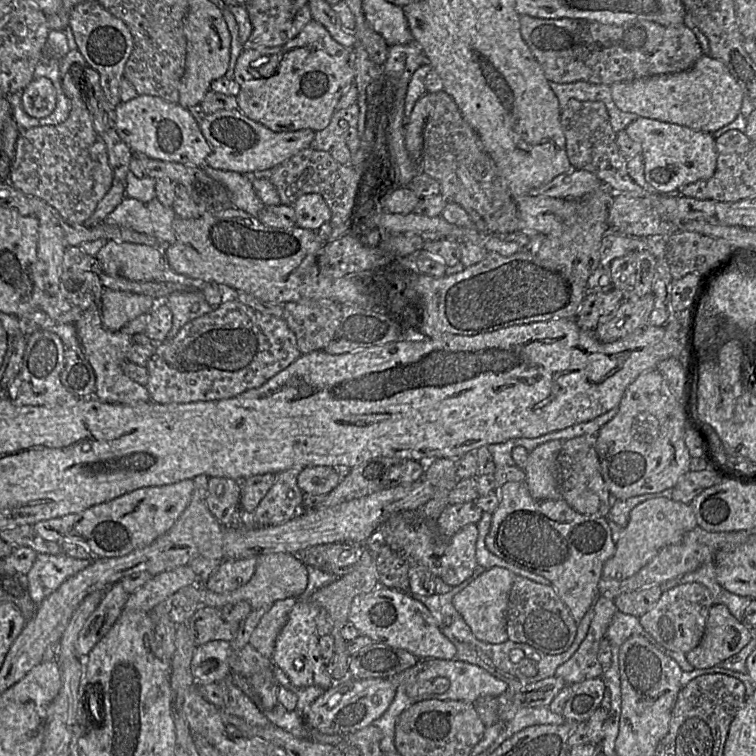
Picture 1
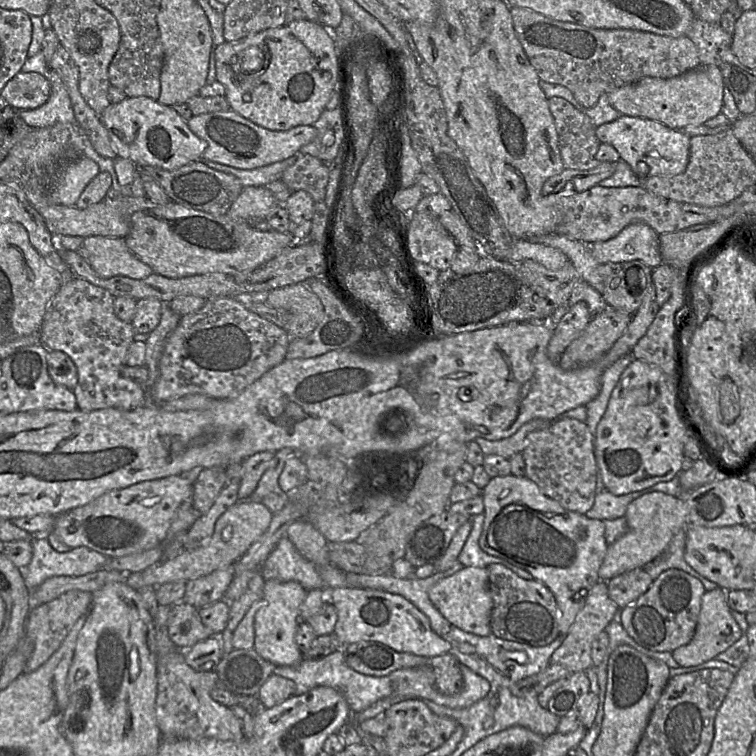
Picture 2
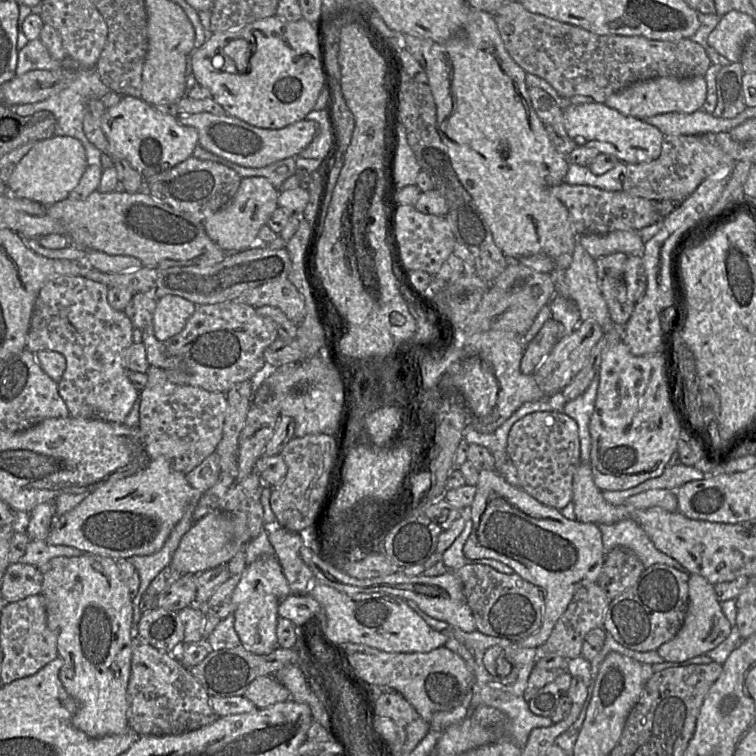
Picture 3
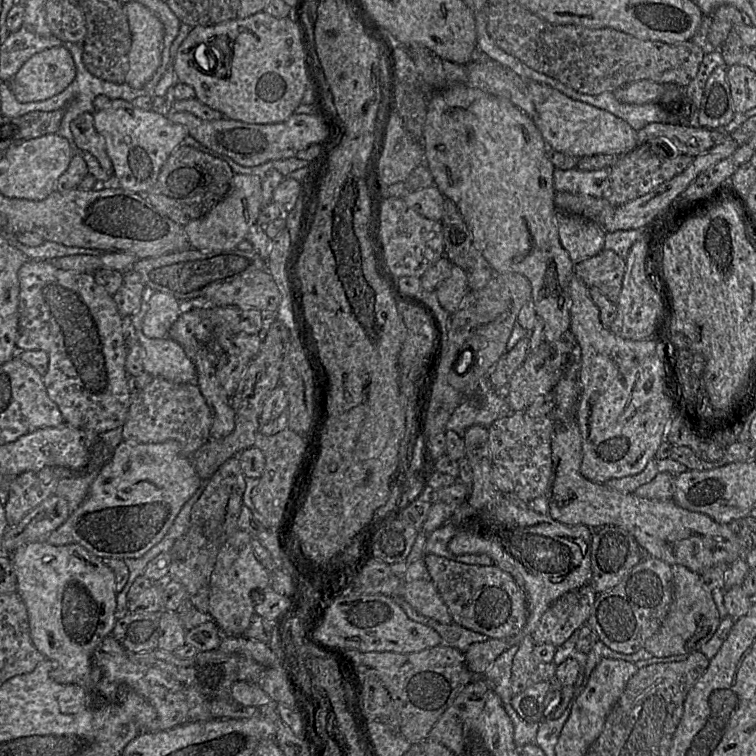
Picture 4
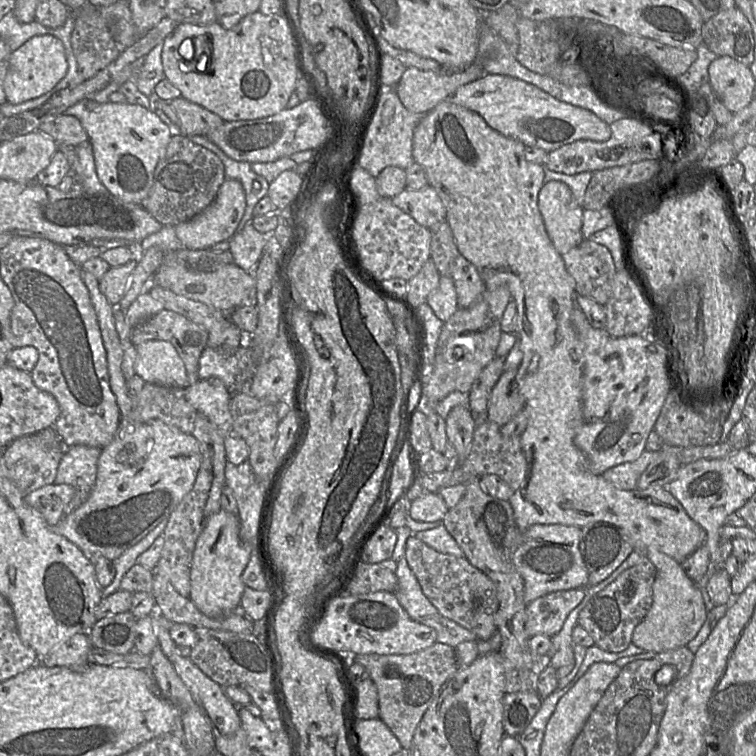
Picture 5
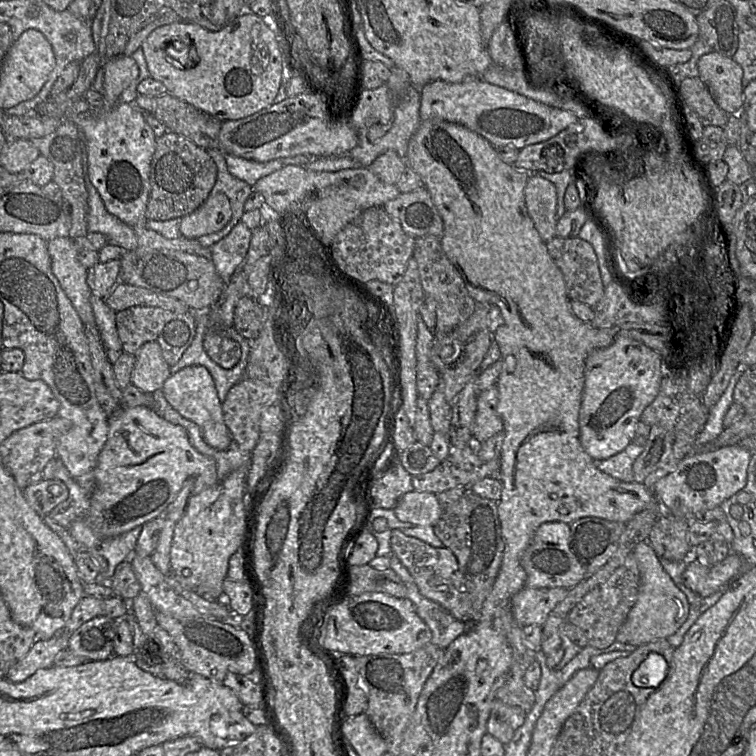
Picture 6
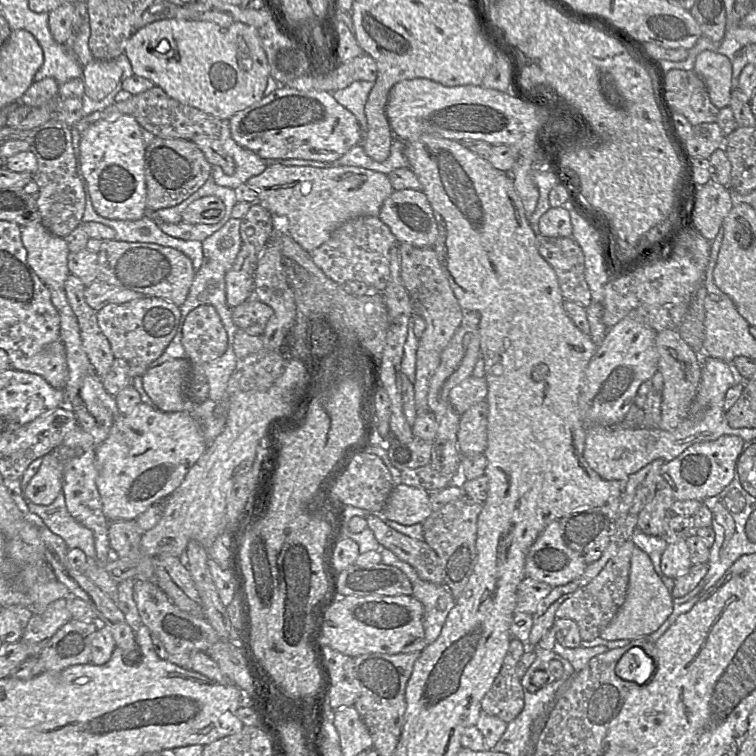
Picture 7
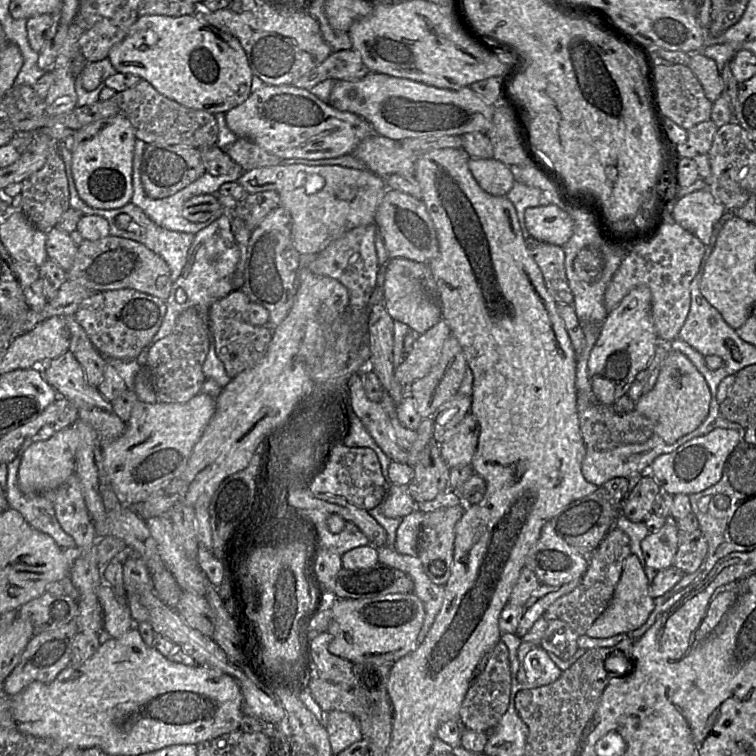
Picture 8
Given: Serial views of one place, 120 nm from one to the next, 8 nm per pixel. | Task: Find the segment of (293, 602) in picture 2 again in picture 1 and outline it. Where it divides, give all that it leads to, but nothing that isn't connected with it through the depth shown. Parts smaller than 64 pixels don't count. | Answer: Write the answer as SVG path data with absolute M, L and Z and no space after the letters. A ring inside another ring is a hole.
M309 598L300 599L288 614L288 619L276 640L271 660L274 665L283 670L299 688L318 686L323 691L330 688L334 680L327 671L327 663L322 657L319 647L319 634L317 631L317 617L321 607L309 601Z

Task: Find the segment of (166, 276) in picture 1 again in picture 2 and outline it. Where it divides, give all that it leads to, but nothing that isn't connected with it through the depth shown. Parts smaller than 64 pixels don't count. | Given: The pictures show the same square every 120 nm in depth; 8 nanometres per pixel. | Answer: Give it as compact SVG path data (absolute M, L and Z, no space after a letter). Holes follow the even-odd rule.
M86 237L76 252L104 278L126 276L132 279L144 279L154 273L150 266L129 250L124 238Z

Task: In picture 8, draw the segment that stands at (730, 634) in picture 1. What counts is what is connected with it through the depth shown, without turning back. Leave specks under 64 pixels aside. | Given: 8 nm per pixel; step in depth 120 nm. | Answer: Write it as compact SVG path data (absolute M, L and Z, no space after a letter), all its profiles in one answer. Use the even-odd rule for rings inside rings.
M630 554L624 561L622 574L612 600L585 635L608 638L617 634L627 634L645 624L655 607L655 598L650 595L651 582L639 558Z

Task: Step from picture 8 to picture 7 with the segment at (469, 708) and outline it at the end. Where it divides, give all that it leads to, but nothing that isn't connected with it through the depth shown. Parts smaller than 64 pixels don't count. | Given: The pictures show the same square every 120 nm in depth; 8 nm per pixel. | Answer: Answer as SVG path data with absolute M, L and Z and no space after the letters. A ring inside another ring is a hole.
M516 638L510 641L502 667L481 701L481 711L506 723L514 720L524 707L524 689L517 676L517 665L527 647Z

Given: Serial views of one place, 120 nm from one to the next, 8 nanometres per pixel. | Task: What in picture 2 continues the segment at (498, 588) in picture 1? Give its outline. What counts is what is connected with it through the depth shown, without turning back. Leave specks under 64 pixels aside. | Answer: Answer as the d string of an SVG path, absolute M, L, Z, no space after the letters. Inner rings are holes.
M463 567L432 585L428 590L428 596L439 612L458 628L479 636L492 634L490 619L493 600L489 591L486 568Z

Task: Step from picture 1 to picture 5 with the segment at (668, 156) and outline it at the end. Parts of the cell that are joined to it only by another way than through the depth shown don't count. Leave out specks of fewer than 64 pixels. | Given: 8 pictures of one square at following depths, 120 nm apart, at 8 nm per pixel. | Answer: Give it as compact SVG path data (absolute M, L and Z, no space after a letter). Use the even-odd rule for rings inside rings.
M485 74L459 87L449 98L453 103L478 113L486 123L504 136L526 147L547 152L578 140L606 141L611 127L593 112L557 100L535 85L510 76Z

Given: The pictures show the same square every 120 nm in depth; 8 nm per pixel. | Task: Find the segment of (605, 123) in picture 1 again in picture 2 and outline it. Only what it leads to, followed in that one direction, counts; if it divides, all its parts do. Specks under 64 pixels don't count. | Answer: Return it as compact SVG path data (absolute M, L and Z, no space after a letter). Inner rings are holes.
M561 97L548 98L548 104L565 168L589 170L598 166L596 153L601 143L592 120Z

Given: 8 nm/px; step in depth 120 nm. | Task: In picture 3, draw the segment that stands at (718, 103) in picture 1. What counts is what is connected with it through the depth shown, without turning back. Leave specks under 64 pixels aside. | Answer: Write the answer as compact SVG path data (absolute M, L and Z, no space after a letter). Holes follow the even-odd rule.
M704 76L688 79L675 77L651 78L638 81L611 94L604 104L626 116L638 119L670 112L690 114L703 107L707 98L707 91L708 87Z

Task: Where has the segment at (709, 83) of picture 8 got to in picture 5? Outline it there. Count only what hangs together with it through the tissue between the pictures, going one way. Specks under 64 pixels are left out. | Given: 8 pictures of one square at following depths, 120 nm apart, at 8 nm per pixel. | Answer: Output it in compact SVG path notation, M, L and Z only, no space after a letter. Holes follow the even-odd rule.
M718 56L709 65L708 75L713 91L733 114L754 98L755 79L749 66L729 56Z

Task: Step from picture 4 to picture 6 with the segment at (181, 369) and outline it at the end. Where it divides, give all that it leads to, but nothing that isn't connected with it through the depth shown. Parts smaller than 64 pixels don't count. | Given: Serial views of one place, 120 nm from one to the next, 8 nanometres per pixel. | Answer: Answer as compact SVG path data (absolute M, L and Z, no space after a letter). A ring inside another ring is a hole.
M147 342L135 355L131 384L151 395L161 391L171 374L172 367L163 358L160 345L156 342Z

